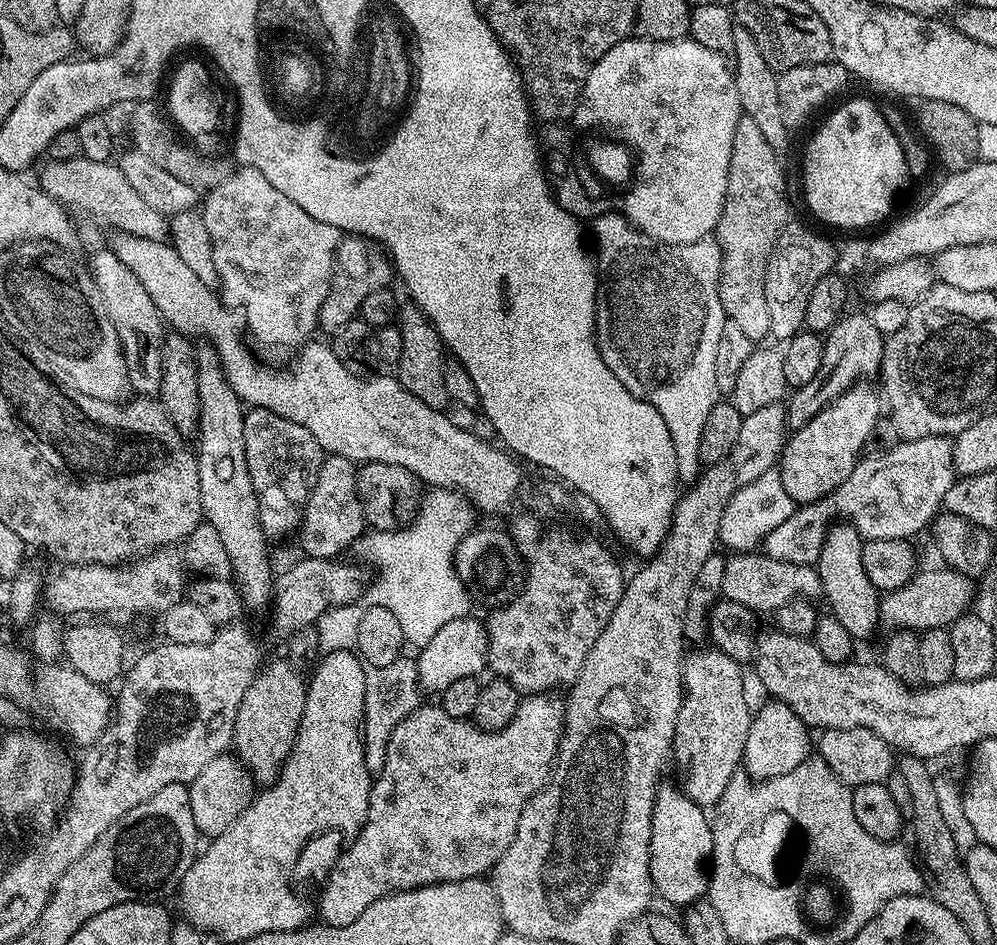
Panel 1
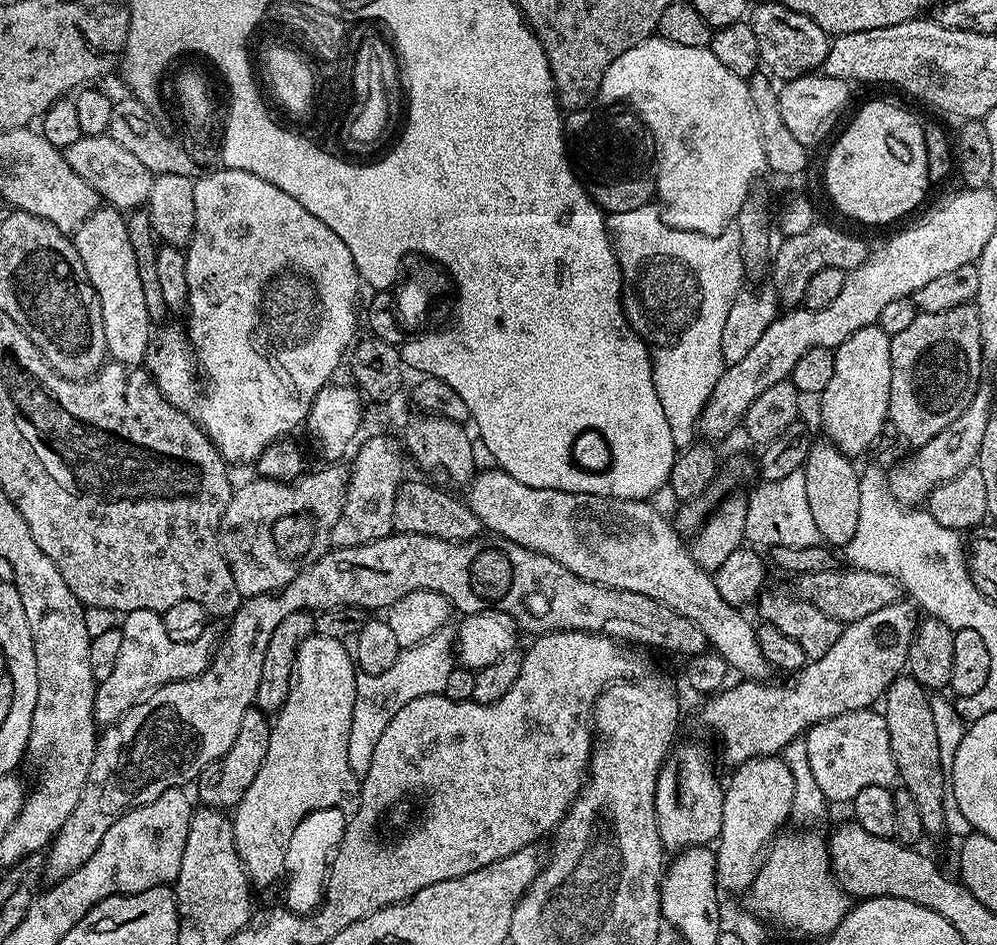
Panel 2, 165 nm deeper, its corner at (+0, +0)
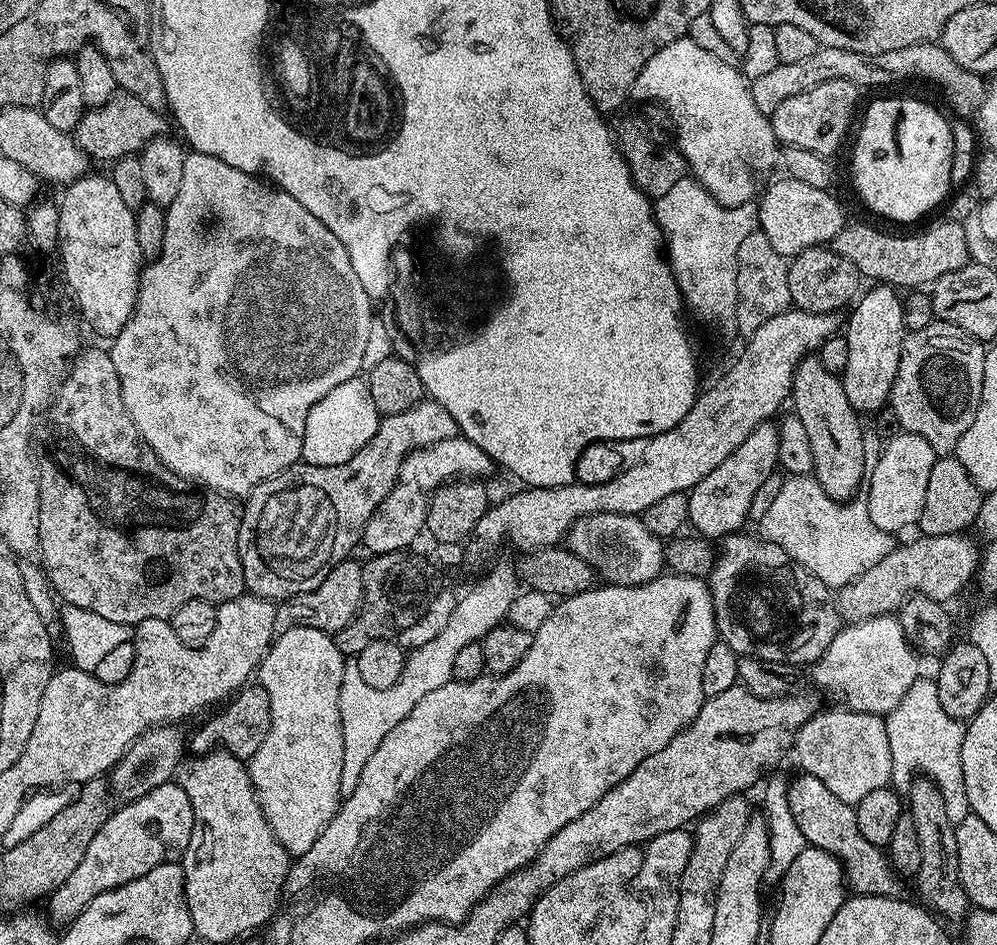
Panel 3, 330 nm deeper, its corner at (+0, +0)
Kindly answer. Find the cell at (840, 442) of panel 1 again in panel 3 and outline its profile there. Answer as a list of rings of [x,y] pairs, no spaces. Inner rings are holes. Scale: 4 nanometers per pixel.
[[[882,283],[869,288],[872,289],[868,293],[865,291],[851,305],[848,320],[846,316],[848,329],[843,333],[849,348],[846,370],[842,373],[844,389],[846,398],[850,398],[850,406],[861,414],[875,414],[891,401],[894,378],[898,374],[898,358],[902,354],[902,342],[906,335],[901,293]]]

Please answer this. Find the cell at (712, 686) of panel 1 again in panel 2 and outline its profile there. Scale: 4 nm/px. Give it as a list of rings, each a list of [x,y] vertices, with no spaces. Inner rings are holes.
[[[696,744],[673,747],[660,767],[654,798],[656,821],[665,853],[675,854],[686,848],[711,845],[722,830],[723,801],[722,780],[716,777],[711,758]]]

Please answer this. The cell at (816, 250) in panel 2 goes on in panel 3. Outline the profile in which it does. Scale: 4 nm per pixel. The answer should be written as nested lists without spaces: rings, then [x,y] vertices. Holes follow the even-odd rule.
[[[943,218],[937,220],[937,224],[930,225],[921,236],[895,236],[868,224],[848,222],[831,240],[830,247],[850,261],[865,281],[887,284],[897,290],[920,290],[970,260],[965,225]]]

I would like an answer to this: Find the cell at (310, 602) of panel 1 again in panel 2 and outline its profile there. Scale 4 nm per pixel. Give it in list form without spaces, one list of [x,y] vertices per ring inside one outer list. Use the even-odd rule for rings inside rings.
[[[396,532],[362,546],[333,547],[322,558],[318,558],[318,562],[301,570],[298,578],[294,578],[280,591],[247,597],[227,621],[228,637],[219,641],[214,659],[206,671],[189,680],[172,680],[161,688],[152,689],[119,720],[107,725],[99,733],[94,762],[90,762],[90,774],[86,774],[86,786],[78,798],[78,806],[74,806],[74,814],[66,818],[47,849],[48,860],[46,856],[42,864],[43,879],[55,882],[74,874],[74,870],[78,870],[78,866],[82,866],[82,862],[86,862],[86,858],[98,850],[106,830],[110,830],[110,826],[114,826],[120,816],[146,802],[154,802],[154,798],[166,790],[191,785],[203,768],[222,758],[222,754],[234,746],[234,738],[238,738],[238,730],[242,727],[242,714],[246,714],[246,710],[256,702],[258,682],[262,678],[262,662],[266,658],[266,646],[270,646],[270,634],[274,634],[278,622],[282,622],[286,614],[319,614],[331,608],[387,610],[411,592],[437,592],[446,597],[457,613],[501,612],[516,621],[517,629],[524,631],[525,628],[531,634],[594,632],[610,636],[617,642],[633,640],[636,644],[649,644],[652,648],[665,648],[668,652],[683,654],[695,654],[709,647],[708,639],[690,618],[670,610],[670,606],[654,598],[646,598],[646,594],[634,594],[634,590],[618,590],[586,582],[586,578],[578,578],[578,574],[566,570],[562,562],[554,562],[554,558],[546,554],[538,554],[501,536],[488,538],[492,540],[484,539],[443,540],[426,534]]]

